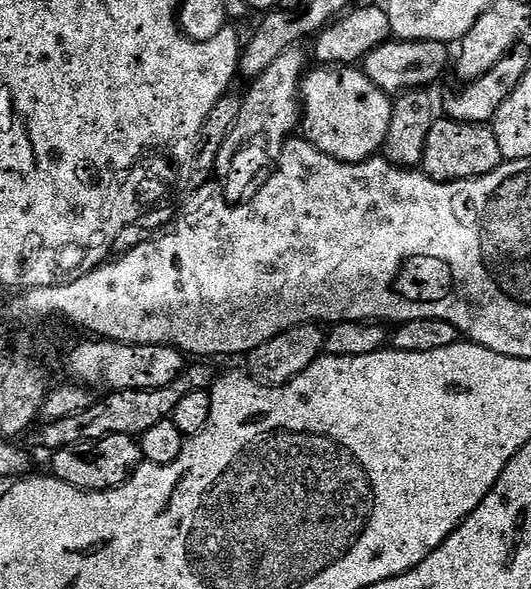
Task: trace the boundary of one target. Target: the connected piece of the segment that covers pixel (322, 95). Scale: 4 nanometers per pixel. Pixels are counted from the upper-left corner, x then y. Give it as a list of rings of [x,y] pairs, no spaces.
[[[315,67],[301,82],[301,133],[317,151],[345,163],[367,161],[383,148],[392,118],[392,98],[377,88],[359,67]]]

